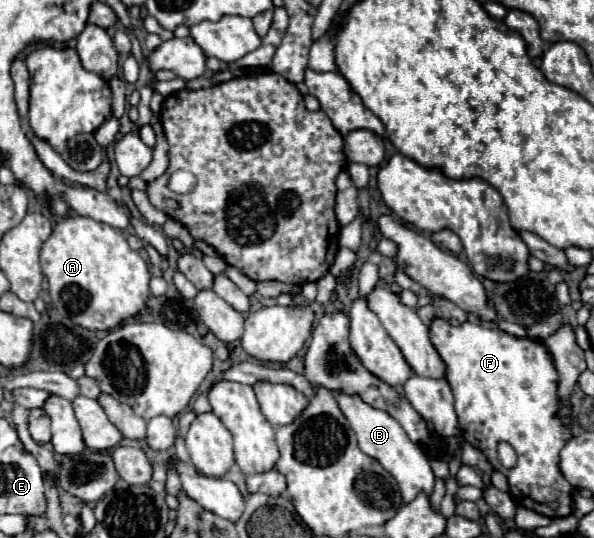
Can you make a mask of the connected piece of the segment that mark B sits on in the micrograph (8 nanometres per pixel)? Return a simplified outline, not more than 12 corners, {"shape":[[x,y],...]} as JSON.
{"shape":[[333,392],[361,452],[397,480],[403,502],[433,492],[427,454],[391,414]]}

